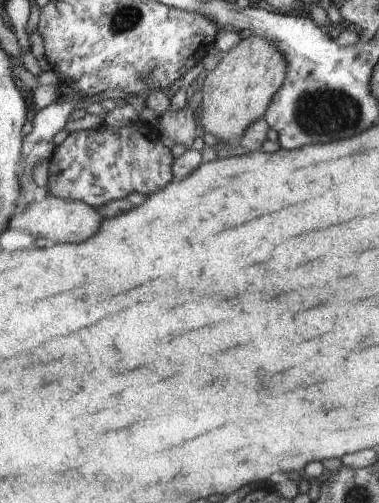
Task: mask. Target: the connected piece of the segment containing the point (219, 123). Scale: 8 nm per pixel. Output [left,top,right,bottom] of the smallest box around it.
[197,32,287,145]

